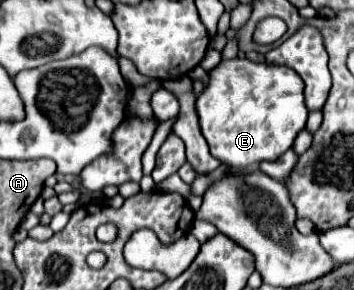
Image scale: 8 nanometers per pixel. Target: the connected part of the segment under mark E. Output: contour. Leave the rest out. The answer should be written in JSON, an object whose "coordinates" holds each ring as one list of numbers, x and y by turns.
{"coordinates":[[246,57,224,59,208,71,208,85,196,99,196,113,210,153,228,167,240,171,260,161,276,161,306,125,304,81,288,67,254,63]]}

